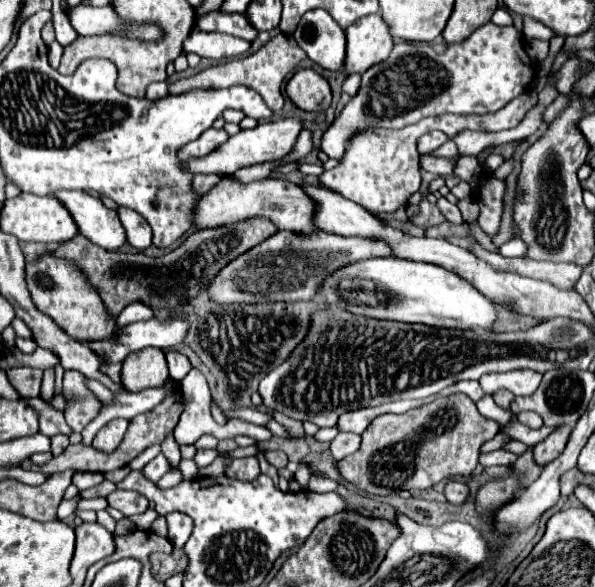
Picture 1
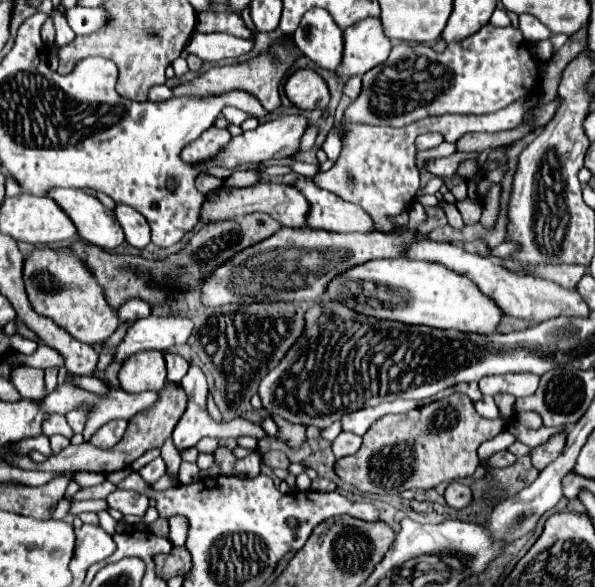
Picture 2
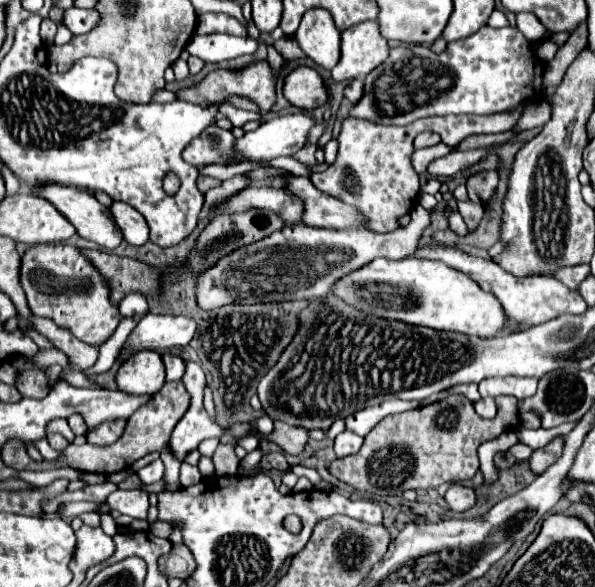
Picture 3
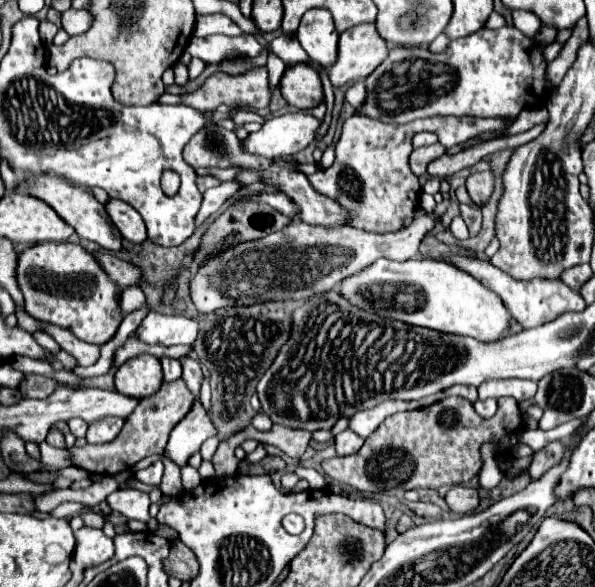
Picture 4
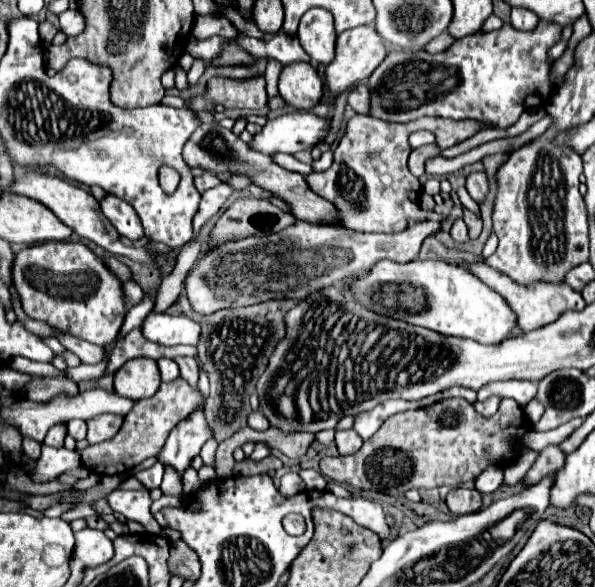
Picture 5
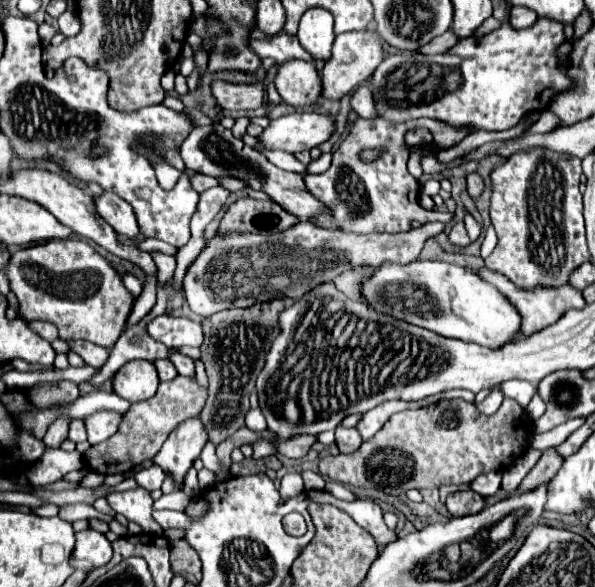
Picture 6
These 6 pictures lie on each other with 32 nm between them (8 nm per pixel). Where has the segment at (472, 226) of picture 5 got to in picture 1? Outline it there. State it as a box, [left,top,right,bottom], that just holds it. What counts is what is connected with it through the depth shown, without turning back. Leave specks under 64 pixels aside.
[458,198,476,222]

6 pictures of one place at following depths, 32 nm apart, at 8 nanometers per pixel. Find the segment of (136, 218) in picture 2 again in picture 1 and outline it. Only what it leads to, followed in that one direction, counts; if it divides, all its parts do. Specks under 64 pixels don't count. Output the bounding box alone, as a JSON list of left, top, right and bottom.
[118,208,152,250]

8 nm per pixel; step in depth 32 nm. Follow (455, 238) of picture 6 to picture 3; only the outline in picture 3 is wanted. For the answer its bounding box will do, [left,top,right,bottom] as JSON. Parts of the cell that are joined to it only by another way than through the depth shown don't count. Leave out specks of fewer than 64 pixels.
[448,210,466,236]

